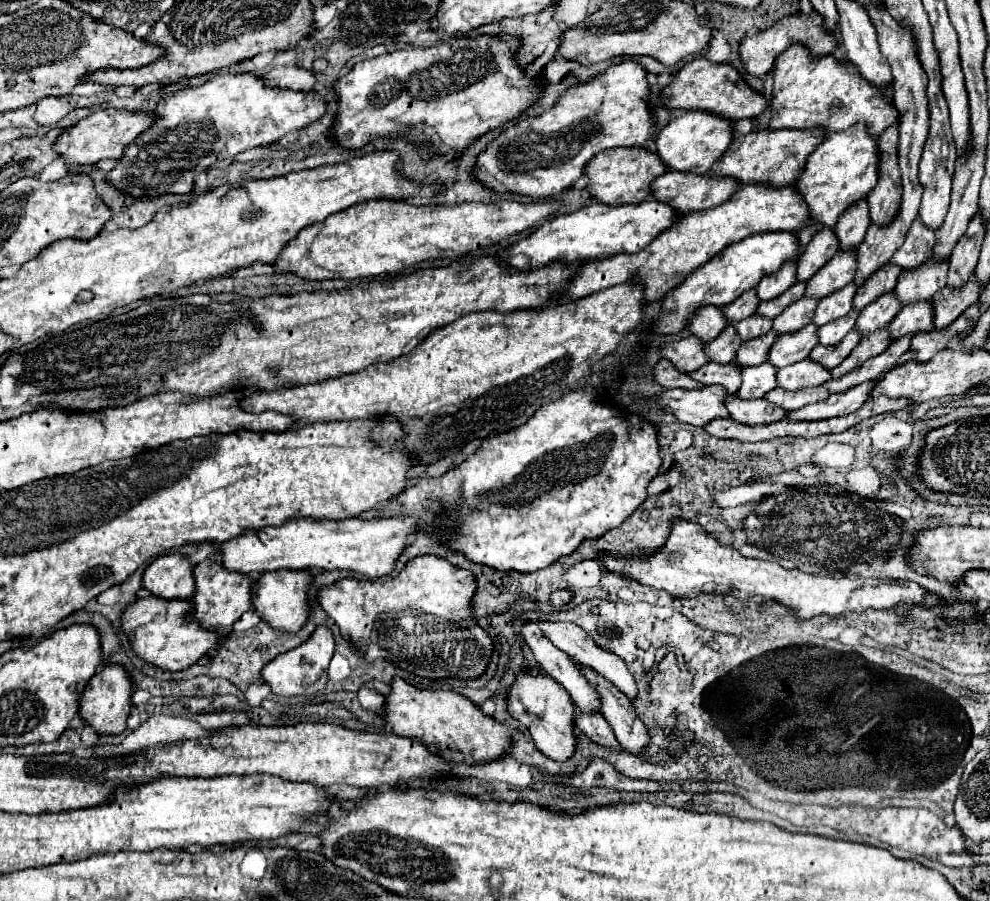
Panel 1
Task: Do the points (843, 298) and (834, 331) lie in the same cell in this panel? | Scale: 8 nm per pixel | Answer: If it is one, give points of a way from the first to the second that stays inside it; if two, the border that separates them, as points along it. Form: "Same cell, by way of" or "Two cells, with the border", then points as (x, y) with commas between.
Two cells, with the border (818, 327), (833, 322), (837, 318), (845, 317), (845, 314), (854, 309)

